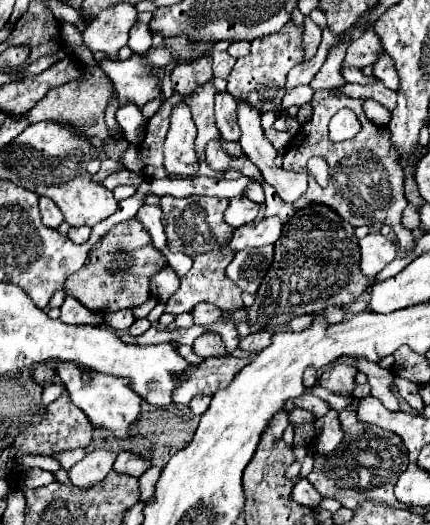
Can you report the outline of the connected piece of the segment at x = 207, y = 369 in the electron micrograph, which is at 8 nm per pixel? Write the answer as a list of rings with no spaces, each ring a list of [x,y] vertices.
[[[231,355],[205,359],[201,367],[191,367],[191,377],[187,377],[183,385],[175,387],[175,403],[189,405],[195,395],[215,395],[219,389],[225,389],[235,379],[235,375],[253,359],[255,355],[249,355],[245,359]]]

